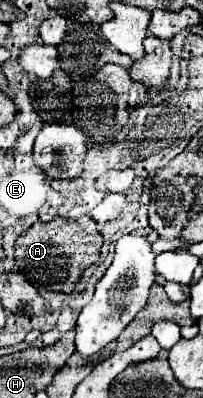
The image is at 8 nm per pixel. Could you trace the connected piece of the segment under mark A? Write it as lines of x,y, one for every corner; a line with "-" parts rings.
80,216
76,220
54,218
50,222
34,224
30,230
16,240
16,266
36,288
46,288
54,292
72,294
74,286
80,282
84,270
98,262
102,248
102,234
96,230
96,222
90,216

